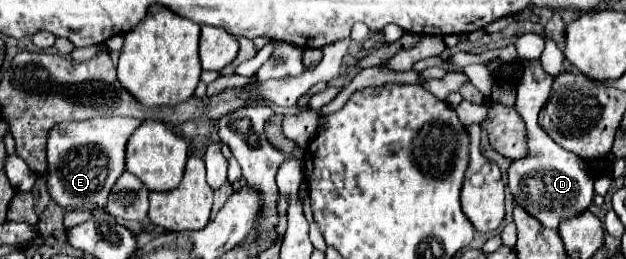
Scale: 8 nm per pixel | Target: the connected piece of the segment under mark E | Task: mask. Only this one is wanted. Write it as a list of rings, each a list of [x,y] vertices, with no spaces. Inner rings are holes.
[[[93,118],[53,128],[47,140],[47,188],[51,200],[65,210],[105,208],[109,188],[125,170],[125,144],[139,126],[141,120],[137,118]]]

